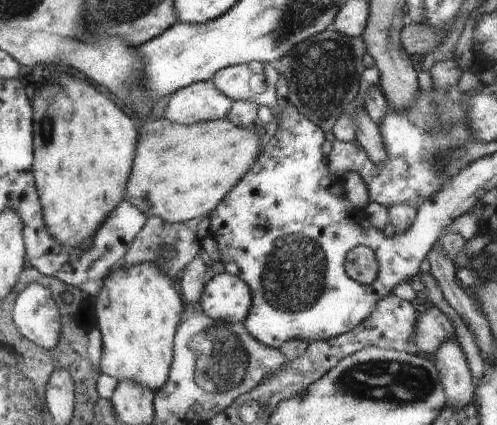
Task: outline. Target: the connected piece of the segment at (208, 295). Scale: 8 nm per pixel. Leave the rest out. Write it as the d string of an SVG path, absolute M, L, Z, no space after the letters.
M224 272L209 278L200 307L214 320L243 323L251 312L251 288L239 276Z

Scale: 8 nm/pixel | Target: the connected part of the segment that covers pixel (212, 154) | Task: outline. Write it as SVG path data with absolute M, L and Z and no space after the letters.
M164 117L156 121L148 121L139 129L139 152L128 184L127 199L135 204L148 218L162 217L173 223L184 223L194 218L205 218L228 198L232 187L251 170L252 162L257 160L262 148L260 136L256 138L254 127L240 128L230 117L212 122L184 125Z

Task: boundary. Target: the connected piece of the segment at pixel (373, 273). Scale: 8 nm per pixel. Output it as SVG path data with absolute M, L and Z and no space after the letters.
M367 246L351 248L347 255L346 271L352 280L369 285L375 280L379 270L379 261L375 251Z

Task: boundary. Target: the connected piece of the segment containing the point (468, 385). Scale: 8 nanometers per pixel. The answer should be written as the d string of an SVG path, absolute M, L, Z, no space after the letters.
M457 340L442 342L432 356L439 376L442 379L448 408L464 408L475 401L476 387L472 383L466 356Z

